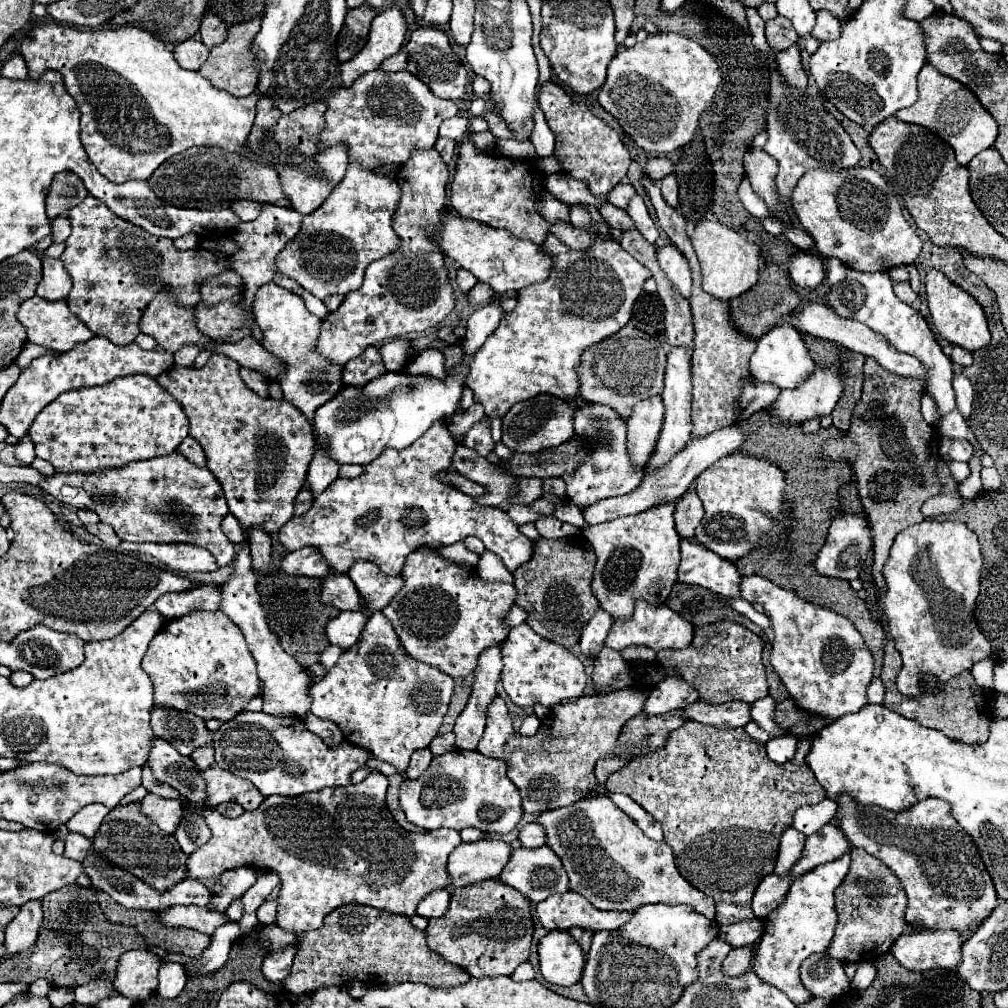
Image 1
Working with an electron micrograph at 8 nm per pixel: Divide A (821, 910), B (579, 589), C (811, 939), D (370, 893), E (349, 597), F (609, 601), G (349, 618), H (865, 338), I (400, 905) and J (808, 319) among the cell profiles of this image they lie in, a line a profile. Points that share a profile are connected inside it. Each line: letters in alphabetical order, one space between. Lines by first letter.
A C
B
D I
E
F
G
H J

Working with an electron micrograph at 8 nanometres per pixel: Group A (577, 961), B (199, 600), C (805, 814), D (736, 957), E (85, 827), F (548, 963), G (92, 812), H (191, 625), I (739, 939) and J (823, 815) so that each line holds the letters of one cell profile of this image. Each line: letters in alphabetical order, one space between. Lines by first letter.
A F
B
C J
D
E G
H
I

